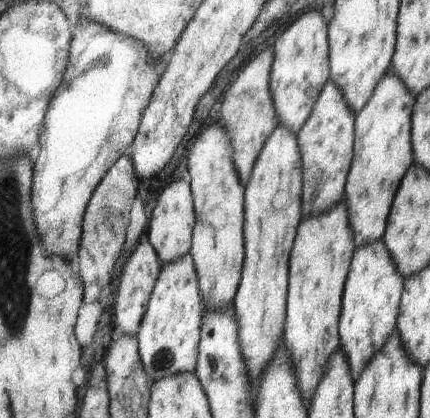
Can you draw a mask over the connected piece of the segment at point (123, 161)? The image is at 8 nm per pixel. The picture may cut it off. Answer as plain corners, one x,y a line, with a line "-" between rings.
126,152
109,170
90,199
89,208
85,212
84,233
78,253
80,268
82,268
83,290
86,290
84,302
98,302
104,288
108,292
112,289
112,272
122,252
122,246
126,242
126,232
130,226
130,210
138,196
138,186
140,186
138,181
134,163

